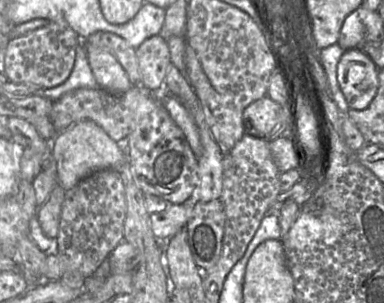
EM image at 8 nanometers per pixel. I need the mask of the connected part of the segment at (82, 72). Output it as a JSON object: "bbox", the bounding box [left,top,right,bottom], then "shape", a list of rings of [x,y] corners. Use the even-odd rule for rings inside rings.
{"bbox":[29,41,99,101],"shape":[[[82,41],[76,48],[74,67],[66,81],[56,87],[45,89],[37,95],[29,96],[40,96],[56,101],[64,94],[80,88],[99,88],[96,78],[89,66],[87,54]]]}

